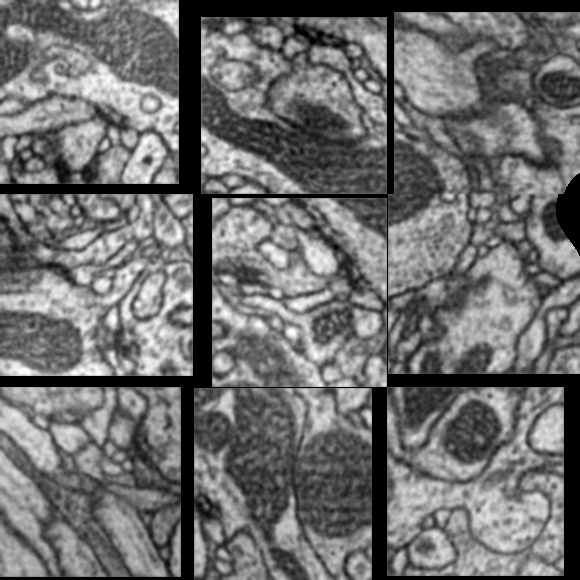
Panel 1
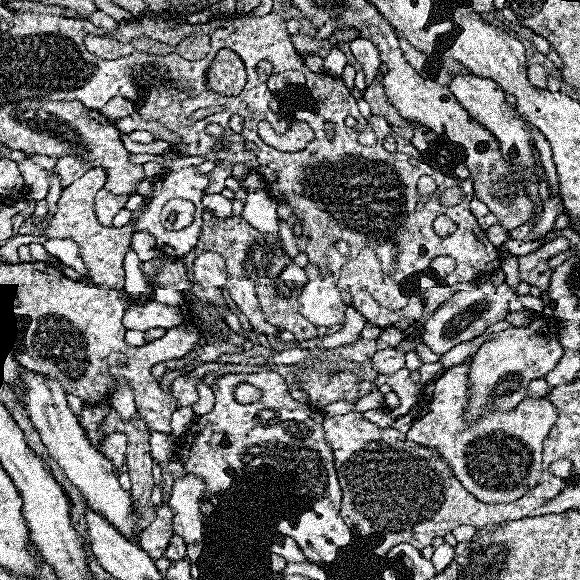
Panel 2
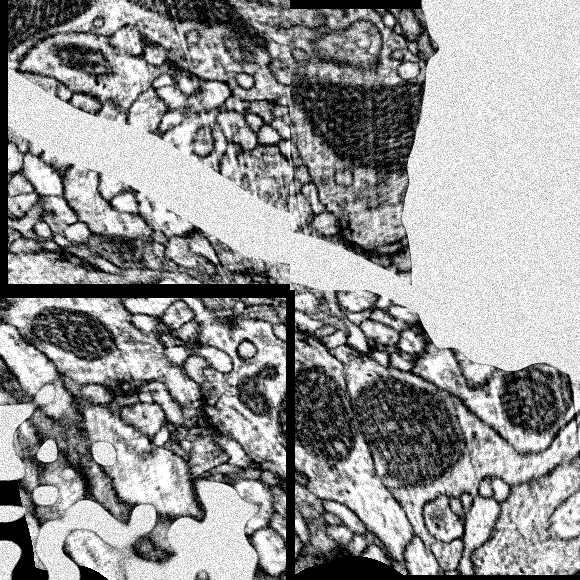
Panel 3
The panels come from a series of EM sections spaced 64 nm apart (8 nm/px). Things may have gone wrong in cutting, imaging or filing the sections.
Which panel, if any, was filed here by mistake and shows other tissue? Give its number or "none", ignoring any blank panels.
none

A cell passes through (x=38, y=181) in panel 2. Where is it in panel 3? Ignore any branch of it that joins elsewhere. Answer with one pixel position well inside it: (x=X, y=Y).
(x=46, y=183)

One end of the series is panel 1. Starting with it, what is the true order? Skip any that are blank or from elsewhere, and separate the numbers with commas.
1, 3, 2

